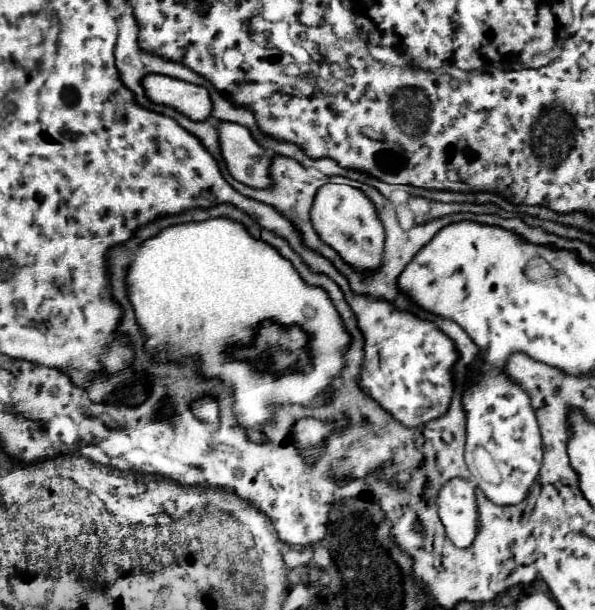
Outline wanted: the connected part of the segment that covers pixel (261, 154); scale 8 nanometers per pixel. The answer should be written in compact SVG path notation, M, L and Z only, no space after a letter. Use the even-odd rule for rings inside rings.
M220 123L220 147L230 175L254 189L268 189L272 185L270 165L272 153L266 151L252 133L238 123Z

